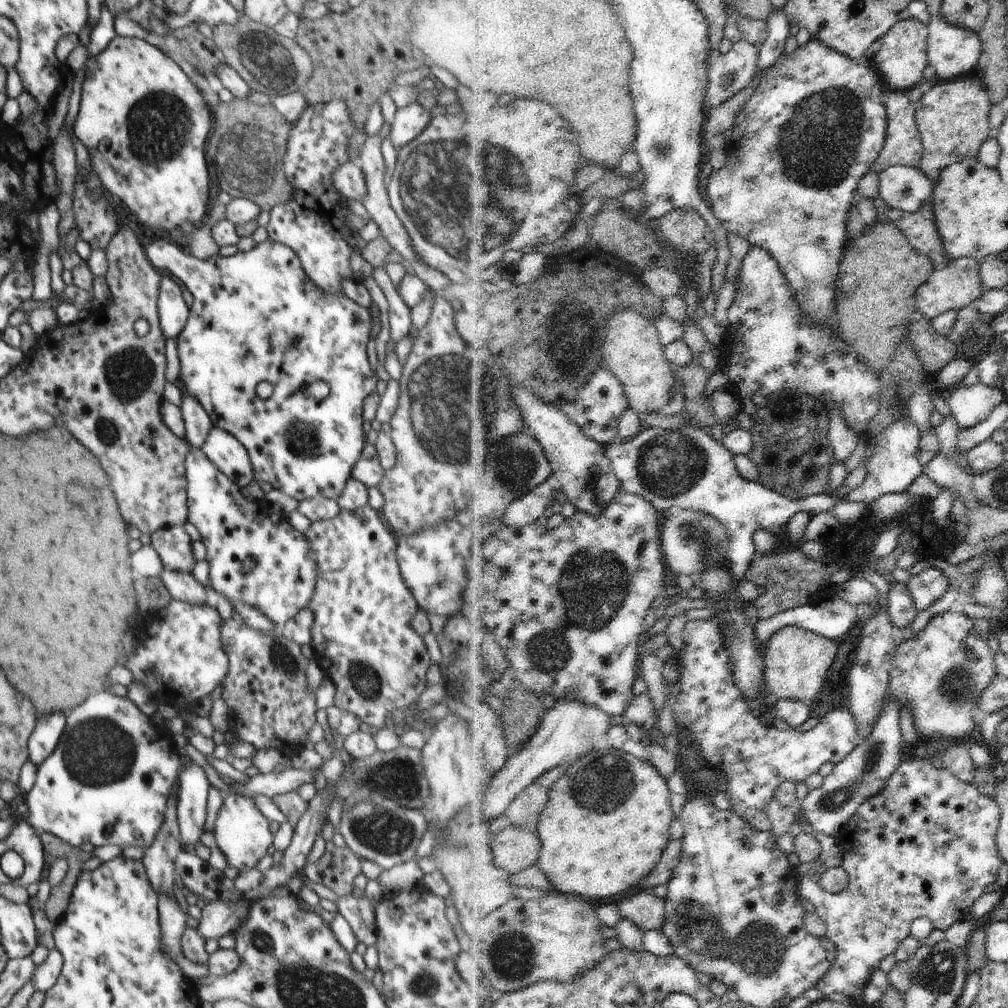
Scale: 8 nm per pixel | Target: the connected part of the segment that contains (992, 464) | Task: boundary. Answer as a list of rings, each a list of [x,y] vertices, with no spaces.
[[[986,439],[976,448],[972,448],[967,456],[970,475],[982,476],[982,474],[988,474],[999,468],[1004,462],[1005,451],[1000,443],[994,442],[992,439]]]

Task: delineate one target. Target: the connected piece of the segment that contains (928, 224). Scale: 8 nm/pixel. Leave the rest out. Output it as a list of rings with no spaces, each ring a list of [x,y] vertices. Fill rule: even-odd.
[[[925,200],[916,212],[906,212],[900,209],[890,209],[882,217],[886,222],[892,222],[906,233],[906,238],[919,253],[929,256],[933,261],[934,271],[945,267],[950,261],[946,258],[941,236],[934,220],[933,201]]]

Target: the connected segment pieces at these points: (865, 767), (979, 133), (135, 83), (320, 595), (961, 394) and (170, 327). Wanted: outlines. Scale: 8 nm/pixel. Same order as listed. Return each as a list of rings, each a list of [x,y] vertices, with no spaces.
[[[899,699],[890,701],[873,734],[864,740],[852,755],[835,766],[833,774],[828,776],[823,788],[811,791],[798,804],[799,812],[804,815],[814,831],[839,837],[845,827],[854,819],[858,810],[868,800],[879,796],[888,788],[894,774],[904,763],[902,754],[904,754],[906,746],[902,741],[904,734],[902,734],[902,726],[900,726],[900,712],[902,712],[900,702]]]
[[[978,72],[956,80],[936,83],[931,89],[926,90],[916,104],[918,108],[915,119],[918,132],[921,132],[924,150],[918,170],[934,184],[946,167],[976,158],[980,147],[993,135],[988,119],[993,104],[990,102],[988,90],[979,79]]]
[[[116,35],[102,52],[86,61],[85,69],[79,111],[72,130],[76,138],[88,150],[91,168],[94,170],[96,178],[112,196],[118,196],[124,202],[124,206],[128,206],[128,211],[137,217],[140,224],[148,228],[150,226],[160,228],[160,230],[166,230],[166,228],[170,230],[170,228],[178,228],[178,226],[184,226],[184,230],[188,230],[192,227],[193,222],[204,218],[208,206],[210,179],[204,159],[204,142],[209,136],[210,128],[213,127],[213,114],[204,95],[190,80],[190,77],[184,73],[181,66],[173,58],[168,57],[162,48],[137,37]]]
[[[370,505],[358,508],[358,510],[342,510],[334,518],[330,520],[321,520],[313,522],[304,534],[316,554],[316,592],[312,594],[312,600],[308,604],[308,608],[314,612],[314,624],[312,624],[312,639],[311,645],[314,650],[314,657],[317,659],[317,664],[322,668],[331,681],[333,681],[334,688],[336,688],[336,697],[334,704],[345,711],[355,714],[362,720],[363,723],[375,731],[382,728],[386,724],[388,716],[393,713],[399,713],[406,710],[410,705],[418,702],[420,694],[424,692],[428,684],[426,680],[426,672],[428,667],[433,664],[430,660],[430,655],[426,650],[424,638],[412,628],[412,620],[418,614],[421,608],[416,602],[414,595],[409,588],[404,584],[398,566],[398,558],[396,558],[397,538],[392,530],[385,524],[380,511],[373,509]]]
[[[977,382],[968,388],[958,387],[948,399],[951,412],[959,428],[974,426],[986,420],[1000,406],[1004,406],[1001,387],[984,386]]]
[[[164,274],[158,290],[159,325],[164,340],[178,338],[188,320],[189,308],[180,291],[180,285],[170,275]]]

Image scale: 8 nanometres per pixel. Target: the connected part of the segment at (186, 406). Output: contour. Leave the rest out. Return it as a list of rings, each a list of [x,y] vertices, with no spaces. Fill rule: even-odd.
[[[184,388],[181,390],[182,394],[182,416],[185,424],[185,436],[188,438],[188,444],[192,448],[200,449],[202,444],[206,442],[213,424],[207,412],[198,404],[198,400],[194,396],[190,396]]]

